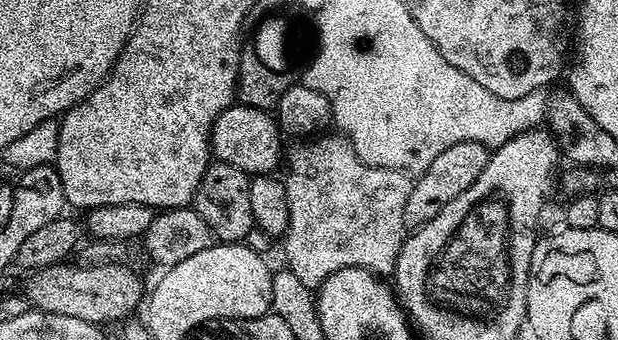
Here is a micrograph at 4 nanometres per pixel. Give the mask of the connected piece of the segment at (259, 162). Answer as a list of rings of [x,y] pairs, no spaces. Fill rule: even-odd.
[[[232,105],[216,117],[214,128],[210,130],[210,150],[219,163],[236,165],[236,169],[247,175],[268,175],[279,170],[284,159],[283,136],[275,116],[269,111],[255,107]],[[278,167],[278,168],[277,168]]]

